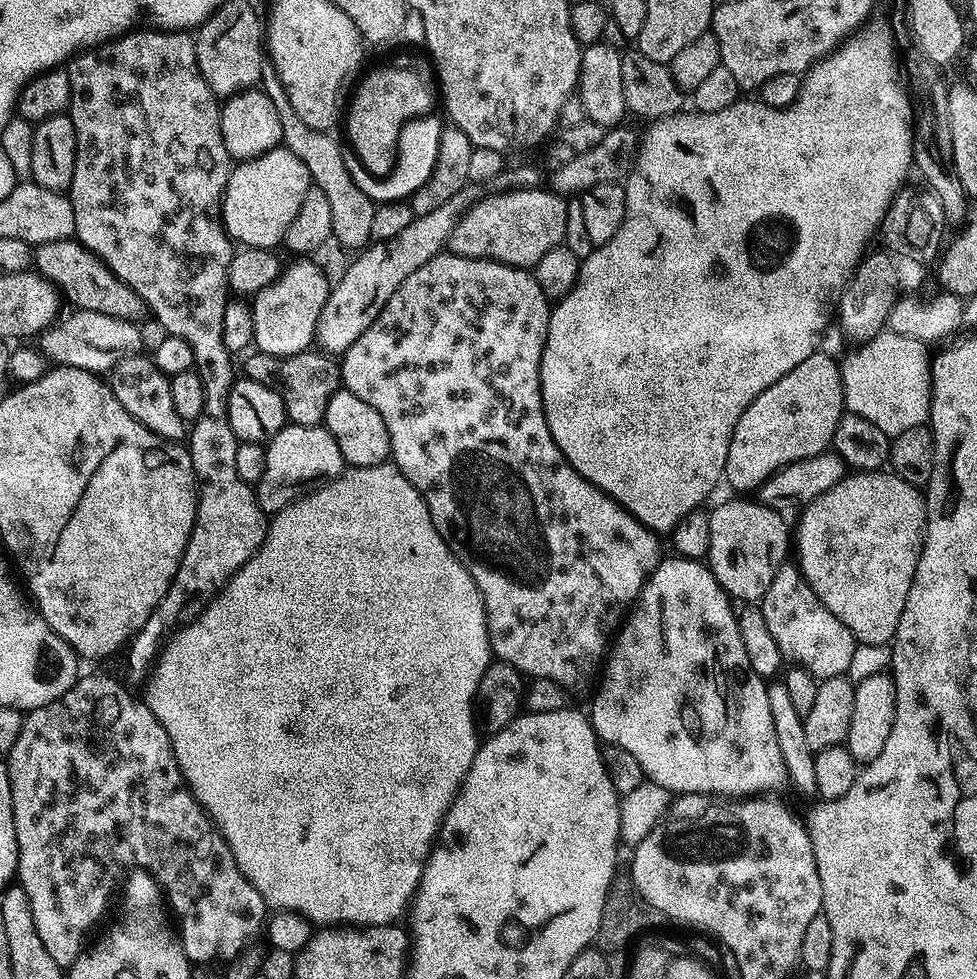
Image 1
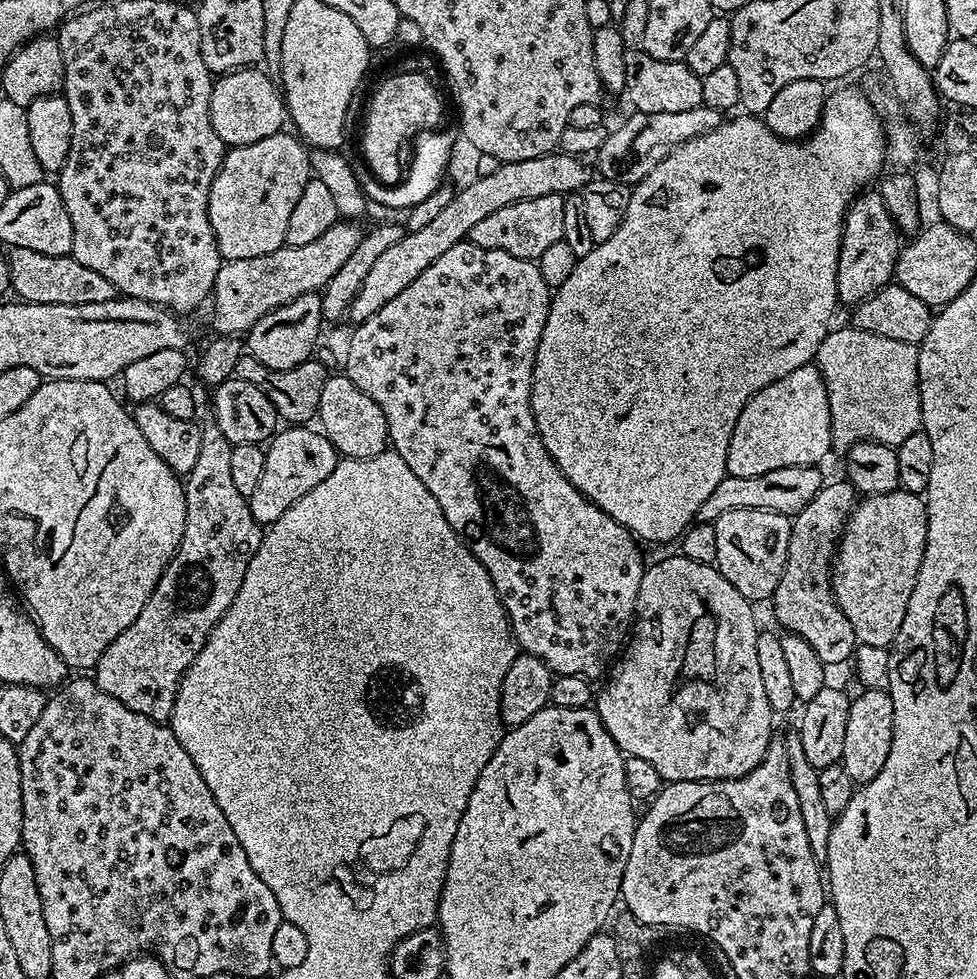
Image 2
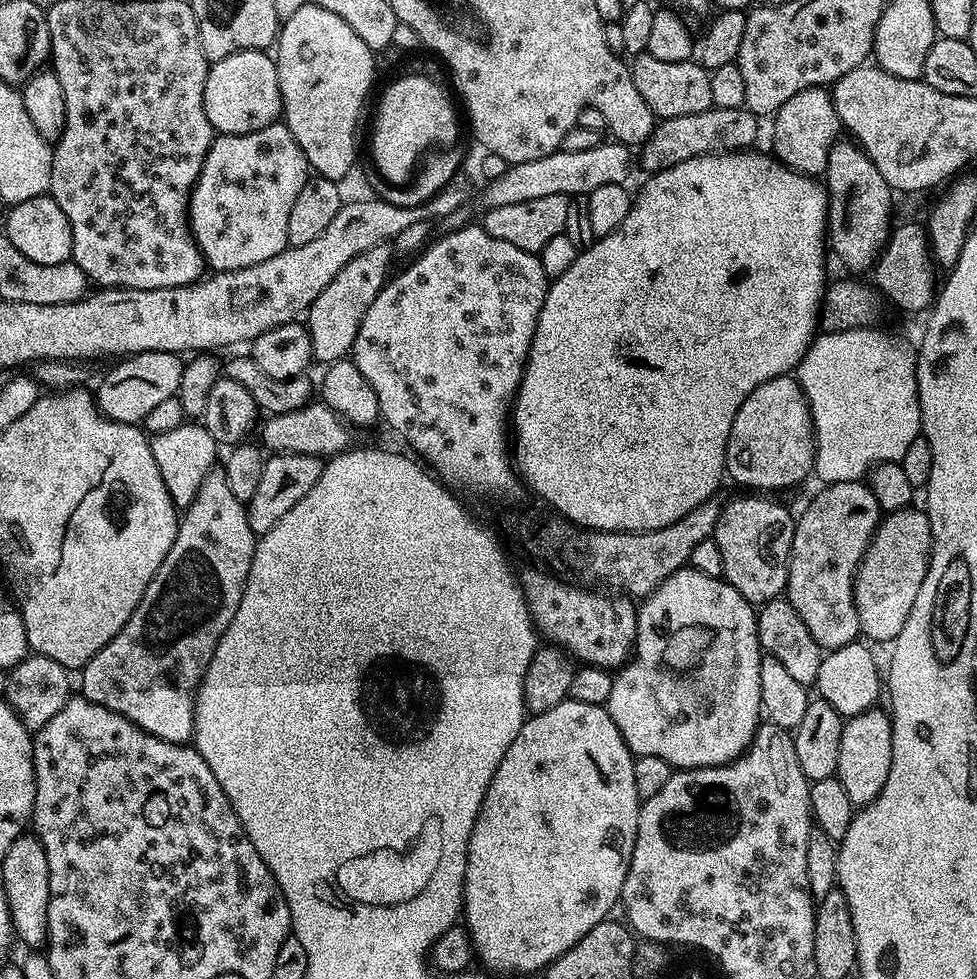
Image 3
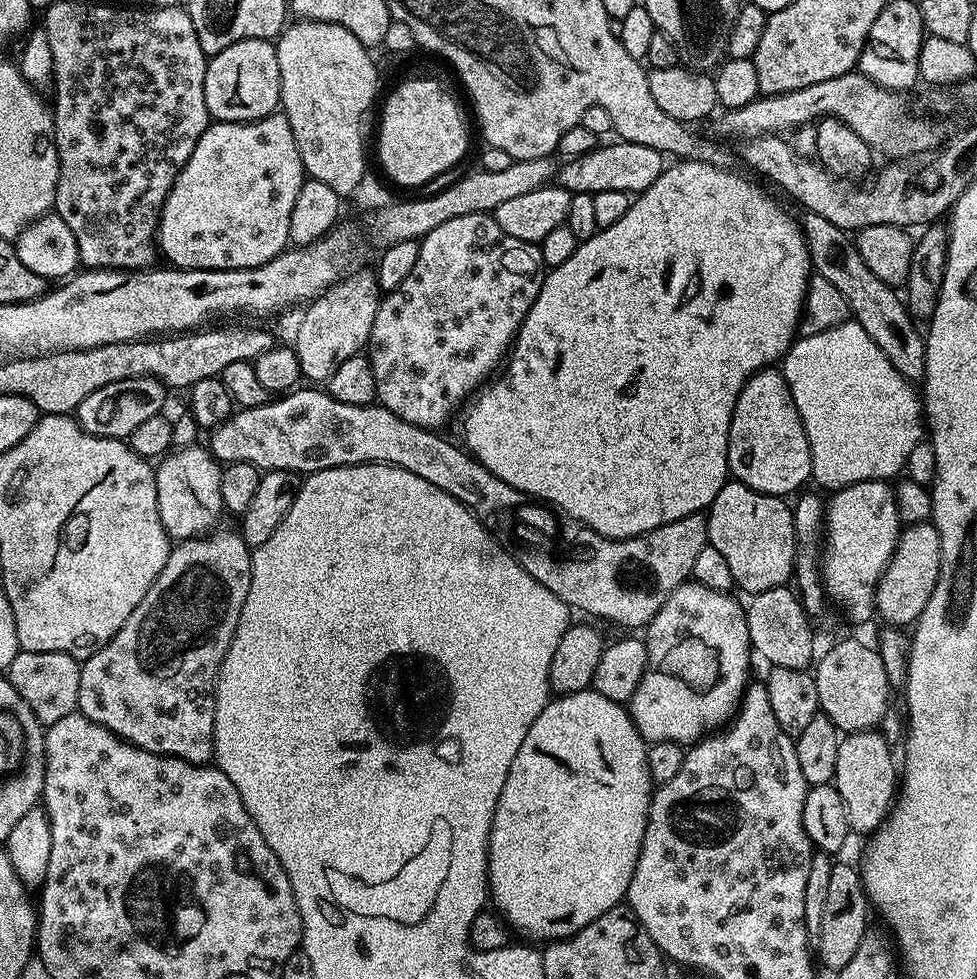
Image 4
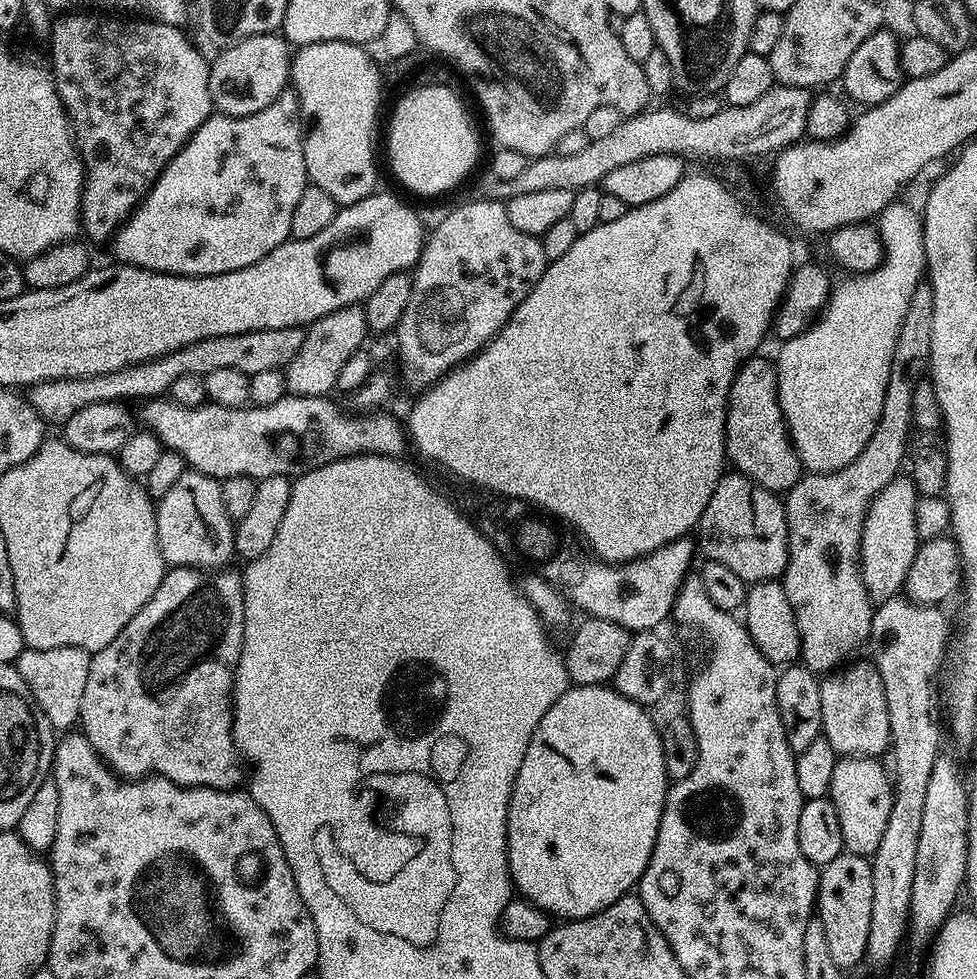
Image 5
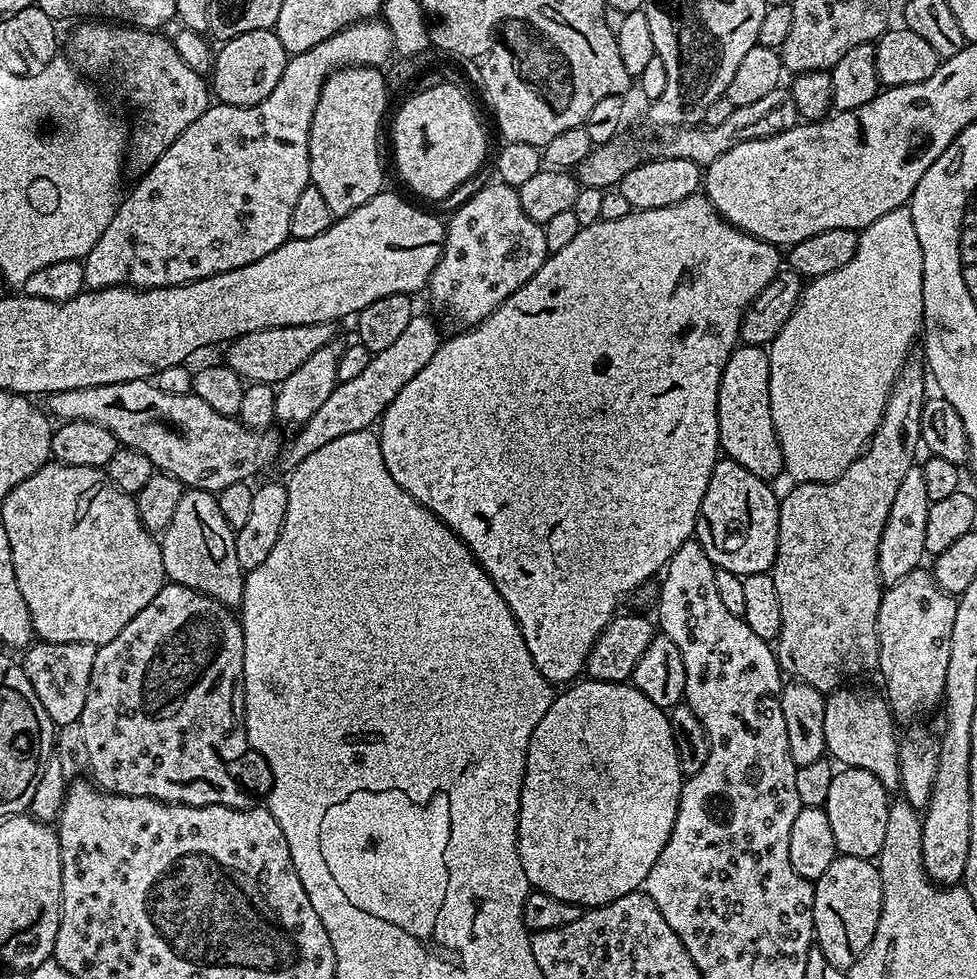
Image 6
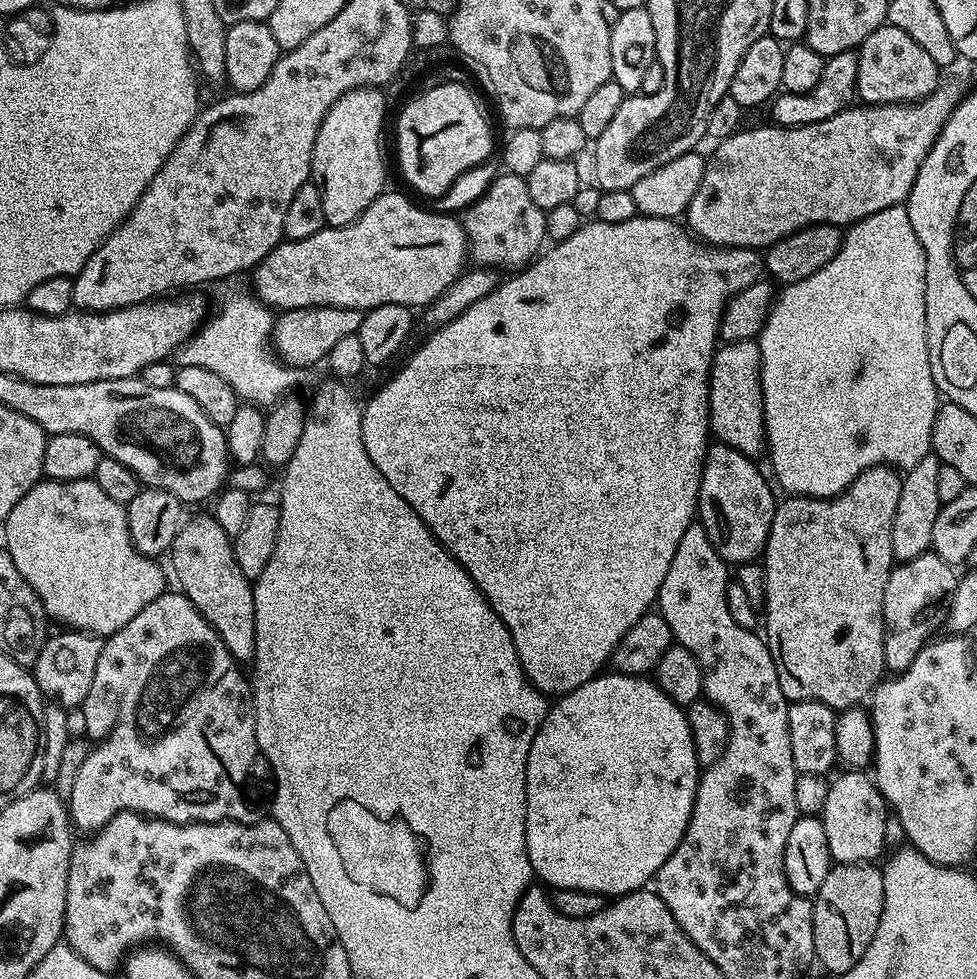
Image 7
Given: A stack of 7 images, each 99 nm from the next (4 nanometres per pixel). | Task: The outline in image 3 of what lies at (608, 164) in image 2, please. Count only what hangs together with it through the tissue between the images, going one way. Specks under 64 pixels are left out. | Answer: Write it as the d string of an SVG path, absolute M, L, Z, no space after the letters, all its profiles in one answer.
M707 108L702 114L682 114L682 118L670 118L660 120L656 128L648 136L648 139L638 148L638 164L645 168L645 173L655 174L663 168L678 166L678 162L686 162L695 156L710 156L721 152L739 152L753 147L756 135L760 132L761 121L758 117L748 111L747 108Z

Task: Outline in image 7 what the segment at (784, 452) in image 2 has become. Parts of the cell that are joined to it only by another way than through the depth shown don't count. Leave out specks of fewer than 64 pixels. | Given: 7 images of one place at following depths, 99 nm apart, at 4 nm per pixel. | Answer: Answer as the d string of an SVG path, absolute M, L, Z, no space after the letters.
M756 340L721 343L717 347L708 375L708 418L711 435L719 443L734 446L734 450L753 458L765 451L760 345Z

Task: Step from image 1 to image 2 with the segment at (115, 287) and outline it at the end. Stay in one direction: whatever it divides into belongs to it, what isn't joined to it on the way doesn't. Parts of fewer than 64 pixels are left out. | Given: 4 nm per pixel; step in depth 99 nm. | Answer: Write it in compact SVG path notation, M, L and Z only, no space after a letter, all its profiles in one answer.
M14 248L7 253L8 269L12 279L10 288L17 292L21 301L30 304L89 304L90 302L110 302L117 299L118 293L114 285L98 270L90 270L90 266L82 266L71 254L55 256L54 254L38 254L38 250Z

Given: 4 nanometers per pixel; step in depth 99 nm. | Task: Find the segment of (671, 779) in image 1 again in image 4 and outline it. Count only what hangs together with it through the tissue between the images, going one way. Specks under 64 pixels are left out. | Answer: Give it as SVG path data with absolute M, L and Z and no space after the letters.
M685 582L672 591L662 610L658 610L658 614L654 614L647 624L648 669L644 671L642 682L638 690L634 690L630 701L632 721L645 741L688 746L723 729L737 715L750 684L748 656L752 652L752 643L750 630L746 626L745 605L739 604L734 597L695 582Z

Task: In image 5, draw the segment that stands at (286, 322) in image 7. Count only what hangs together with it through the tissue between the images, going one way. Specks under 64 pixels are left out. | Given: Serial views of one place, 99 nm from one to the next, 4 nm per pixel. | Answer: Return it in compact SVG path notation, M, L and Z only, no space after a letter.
M299 327L206 338L177 352L159 356L157 360L137 364L135 368L123 368L117 372L97 376L70 376L67 380L43 380L41 384L33 384L27 389L26 399L49 425L63 426L70 418L74 418L74 414L78 414L78 410L82 410L82 406L94 406L94 402L129 402L128 400L134 399L135 396L163 397L172 384L183 376L203 378L210 374L210 370L229 369L242 370L249 377L262 374L262 370L283 369L292 361L294 354L298 354L304 334L305 329Z

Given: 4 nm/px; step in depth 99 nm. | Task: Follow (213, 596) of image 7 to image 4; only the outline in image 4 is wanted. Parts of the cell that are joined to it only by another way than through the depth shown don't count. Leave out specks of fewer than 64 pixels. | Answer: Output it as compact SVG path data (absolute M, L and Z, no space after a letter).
M200 447L176 448L155 465L158 514L169 537L176 542L190 540L215 529L216 519L224 512L220 493L221 461L207 447Z

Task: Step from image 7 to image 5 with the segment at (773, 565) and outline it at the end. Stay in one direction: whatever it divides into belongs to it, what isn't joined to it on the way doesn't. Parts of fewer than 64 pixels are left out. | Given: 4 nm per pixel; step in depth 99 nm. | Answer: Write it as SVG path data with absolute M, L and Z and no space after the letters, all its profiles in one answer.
M921 282L910 298L910 306L906 306L906 318L902 318L902 326L896 339L896 353L892 356L882 414L880 421L876 423L870 442L866 442L862 454L858 454L858 458L854 458L854 462L850 462L842 470L801 475L800 481L783 497L788 527L788 561L784 567L782 583L786 590L786 598L790 598L790 606L794 606L794 618L798 622L800 660L803 667L817 674L828 674L839 669L848 660L847 656L863 640L865 643L869 639L872 631L874 601L864 584L860 539L864 533L864 520L868 517L870 502L890 481L901 475L910 452L908 435L914 432L912 423L914 386L918 386L918 382L925 379L930 368L928 359L933 318L934 290L931 283Z

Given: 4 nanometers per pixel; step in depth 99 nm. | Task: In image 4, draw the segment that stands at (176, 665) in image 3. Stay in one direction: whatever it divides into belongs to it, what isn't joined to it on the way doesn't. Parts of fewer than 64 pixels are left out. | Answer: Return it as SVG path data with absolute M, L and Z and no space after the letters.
M239 531L203 534L190 540L181 540L169 551L166 558L166 566L162 566L162 574L154 582L150 590L146 590L146 598L134 606L134 614L126 618L122 630L114 634L114 638L102 650L98 650L80 666L78 678L78 702L77 709L86 718L106 726L121 740L138 746L147 752L157 752L159 756L177 756L179 760L185 760L191 764L208 764L213 759L212 731L214 730L214 710L216 709L216 675L220 672L222 662L226 658L226 650L230 650L230 644L234 638L234 630L238 626L238 618L242 614L242 602L246 602L246 592L250 590L250 570L252 569L252 549L248 543L240 537Z

